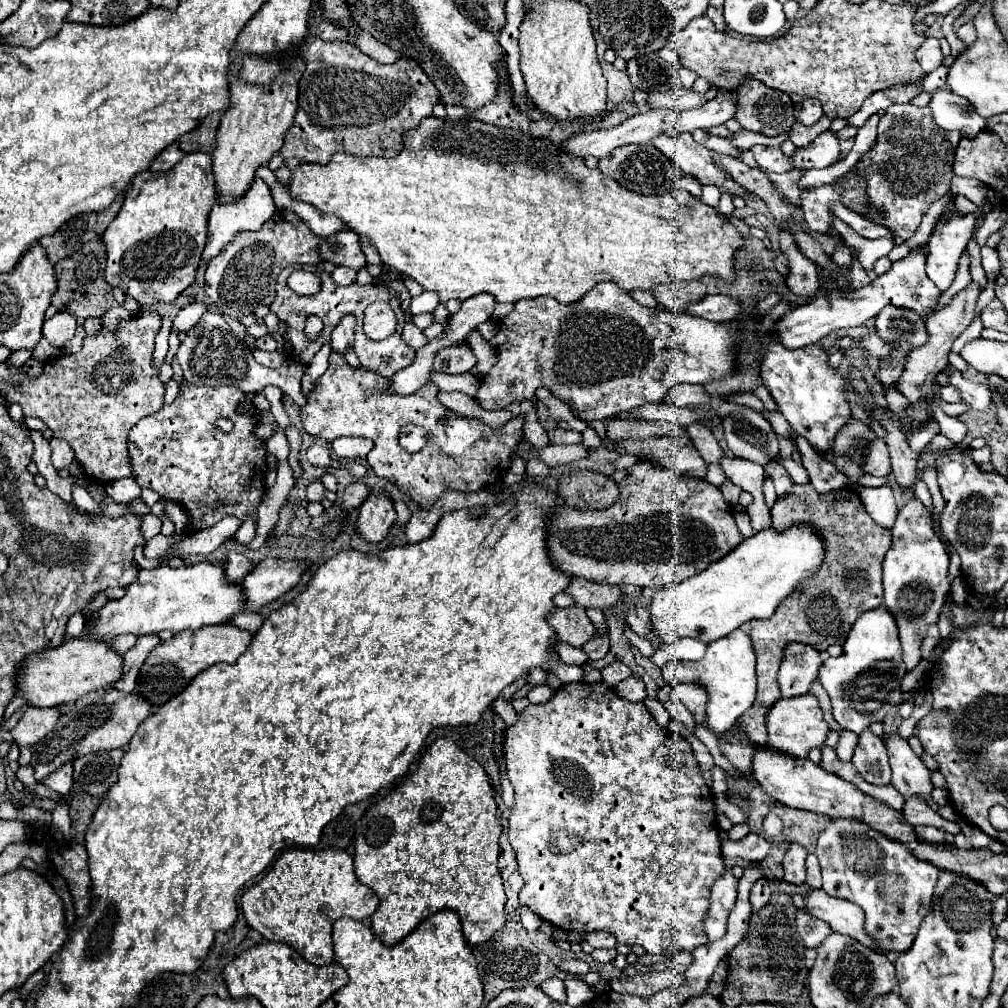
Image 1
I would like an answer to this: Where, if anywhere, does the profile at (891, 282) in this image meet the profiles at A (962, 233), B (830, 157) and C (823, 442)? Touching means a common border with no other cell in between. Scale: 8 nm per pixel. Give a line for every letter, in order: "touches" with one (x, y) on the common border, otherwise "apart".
A: touches (930, 279)
B: apart
C: touches (793, 348)

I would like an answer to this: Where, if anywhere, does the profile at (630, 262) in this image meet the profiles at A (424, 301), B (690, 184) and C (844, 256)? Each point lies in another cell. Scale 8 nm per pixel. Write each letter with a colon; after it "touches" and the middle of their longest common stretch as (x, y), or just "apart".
A: touches (438, 295)
B: touches (688, 192)
C: apart

